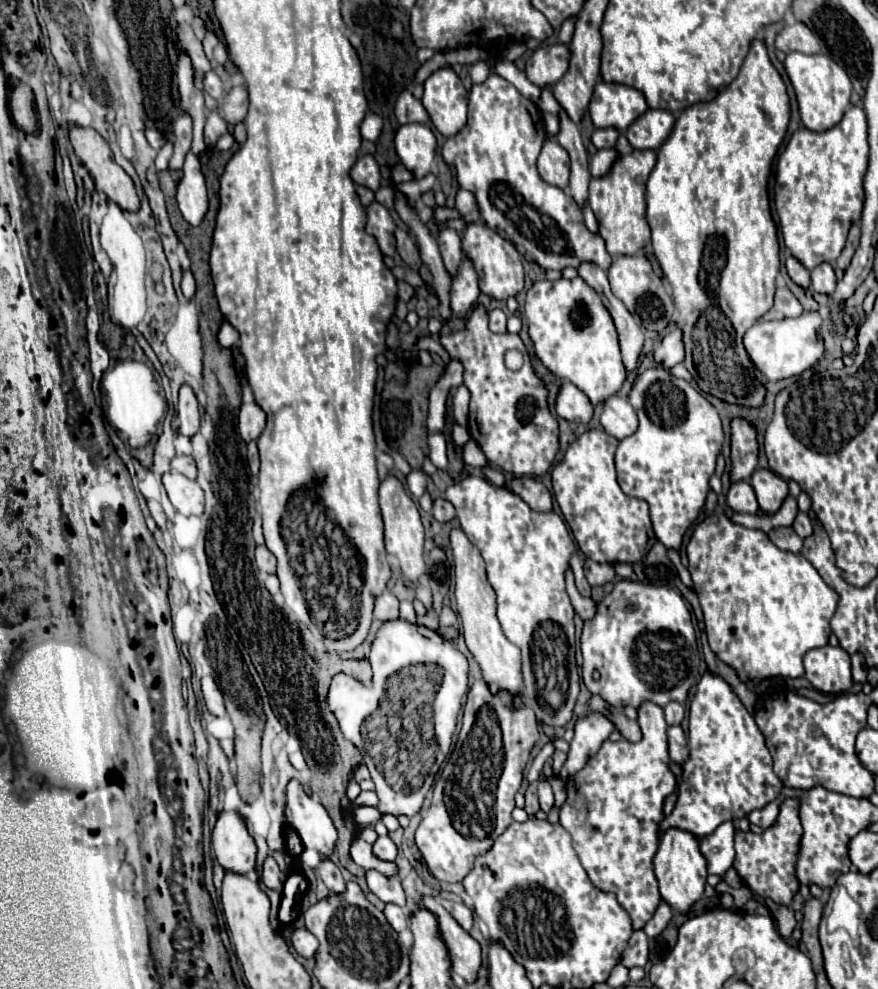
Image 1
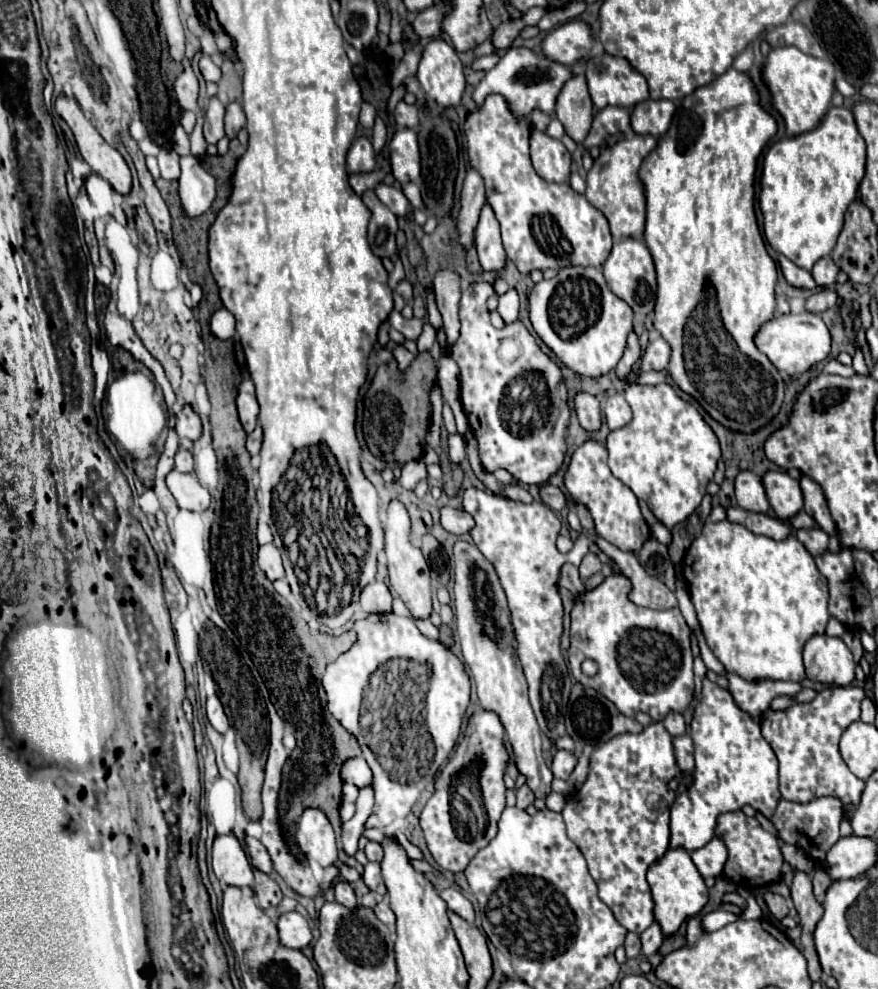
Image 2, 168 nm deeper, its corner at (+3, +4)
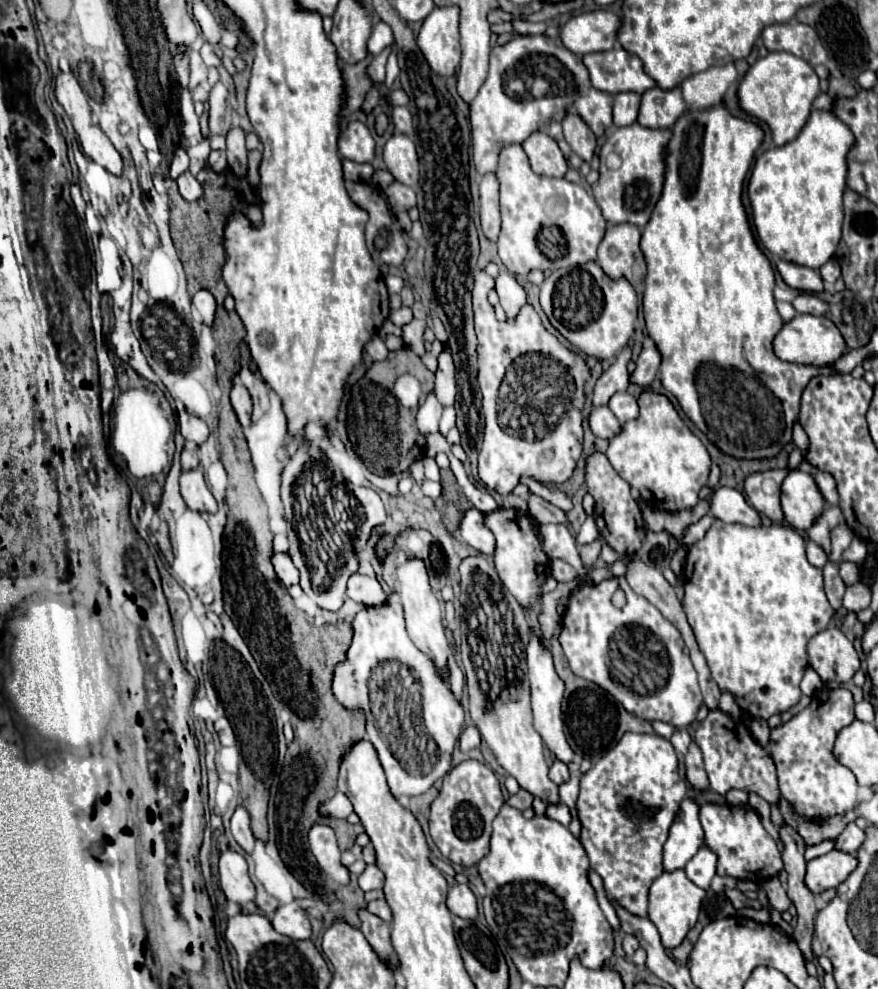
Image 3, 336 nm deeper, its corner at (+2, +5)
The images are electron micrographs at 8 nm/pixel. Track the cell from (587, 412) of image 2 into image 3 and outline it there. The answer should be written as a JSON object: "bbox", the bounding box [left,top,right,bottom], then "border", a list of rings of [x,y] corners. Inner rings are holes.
{"bbox":[590,406,622,440],"border":[[[598,406],[592,410],[590,428],[598,438],[604,438],[604,440],[612,440],[622,430],[618,418],[612,414],[612,410],[608,406]]]}

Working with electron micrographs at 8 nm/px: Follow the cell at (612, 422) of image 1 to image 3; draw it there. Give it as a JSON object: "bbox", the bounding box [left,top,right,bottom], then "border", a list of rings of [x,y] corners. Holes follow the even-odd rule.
{"bbox":[608,392,638,424],"border":[[[618,392],[610,398],[608,408],[614,412],[614,416],[624,424],[628,420],[638,418],[638,402],[634,396],[630,396],[628,392]]]}

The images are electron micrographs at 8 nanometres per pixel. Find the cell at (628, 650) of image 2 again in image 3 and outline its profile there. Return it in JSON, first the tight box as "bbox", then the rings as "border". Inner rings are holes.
{"bbox":[560,576,702,728],"border":[[[624,576],[594,586],[586,582],[572,592],[562,618],[560,644],[576,676],[610,692],[636,718],[662,720],[678,728],[696,720],[702,694],[692,660],[684,652],[684,640],[656,606],[628,586]],[[618,588],[626,592],[624,608],[612,604],[612,592]]]}

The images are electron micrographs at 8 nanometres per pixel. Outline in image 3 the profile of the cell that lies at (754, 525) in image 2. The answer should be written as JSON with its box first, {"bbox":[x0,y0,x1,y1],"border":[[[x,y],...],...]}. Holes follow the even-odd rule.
{"bbox":[710,486,760,526],"border":[[[720,486],[712,492],[710,498],[710,514],[722,522],[738,522],[738,524],[746,524],[746,526],[760,526],[760,516],[758,512],[746,502],[744,494],[734,490],[734,488],[726,488]]]}

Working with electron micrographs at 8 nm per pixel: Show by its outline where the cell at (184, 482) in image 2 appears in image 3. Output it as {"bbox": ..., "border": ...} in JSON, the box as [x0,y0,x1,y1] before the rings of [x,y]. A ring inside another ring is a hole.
{"bbox":[180,468,218,514],"border":[[[200,468],[190,470],[190,472],[182,472],[180,492],[182,492],[182,498],[188,504],[188,508],[198,510],[198,512],[210,512],[210,514],[218,512],[216,500],[212,496],[212,492],[208,490]]]}

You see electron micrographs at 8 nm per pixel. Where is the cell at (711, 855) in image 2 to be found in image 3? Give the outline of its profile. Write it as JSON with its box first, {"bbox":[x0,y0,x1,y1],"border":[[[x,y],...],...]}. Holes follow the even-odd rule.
{"bbox":[684,846,716,890],"border":[[[704,846],[696,852],[694,858],[688,860],[686,868],[684,868],[686,876],[696,884],[700,886],[702,890],[708,890],[710,888],[710,882],[716,874],[716,862],[714,862],[714,854],[710,854],[710,850],[706,850]]]}

